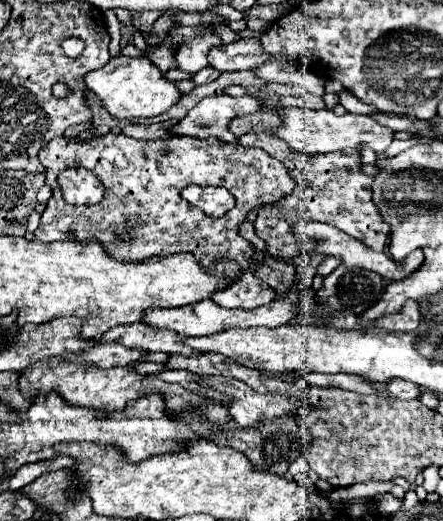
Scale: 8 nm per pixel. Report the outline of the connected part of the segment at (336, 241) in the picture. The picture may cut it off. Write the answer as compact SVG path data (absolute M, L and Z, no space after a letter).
M303 221L303 223L299 223L299 225L295 227L295 233L297 233L297 235L307 235L307 237L315 239L317 247L313 249L313 253L317 253L317 251L319 251L319 253L325 253L325 255L341 257L343 265L375 271L375 273L379 273L381 277L385 277L385 279L389 279L389 281L399 281L399 279L409 277L411 273L415 273L415 269L417 269L417 267L421 267L421 263L423 263L423 259L425 259L425 257L423 257L423 251L421 251L421 249L417 249L417 251L413 251L413 253L409 253L409 255L405 257L405 263L397 263L397 261L393 261L393 257L389 257L385 251L373 251L373 249L365 247L359 239L353 239L353 237L349 237L347 233L337 231L333 225L327 225L327 223Z

